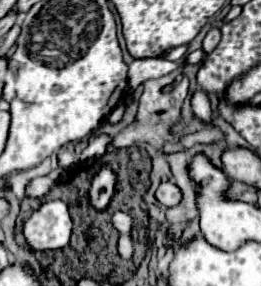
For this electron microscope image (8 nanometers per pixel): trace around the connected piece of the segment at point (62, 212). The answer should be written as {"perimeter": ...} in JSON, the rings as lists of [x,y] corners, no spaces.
{"perimeter":[[[64,201],[42,203],[24,225],[24,237],[28,245],[38,251],[62,249],[68,245],[70,235],[72,219]]]}

